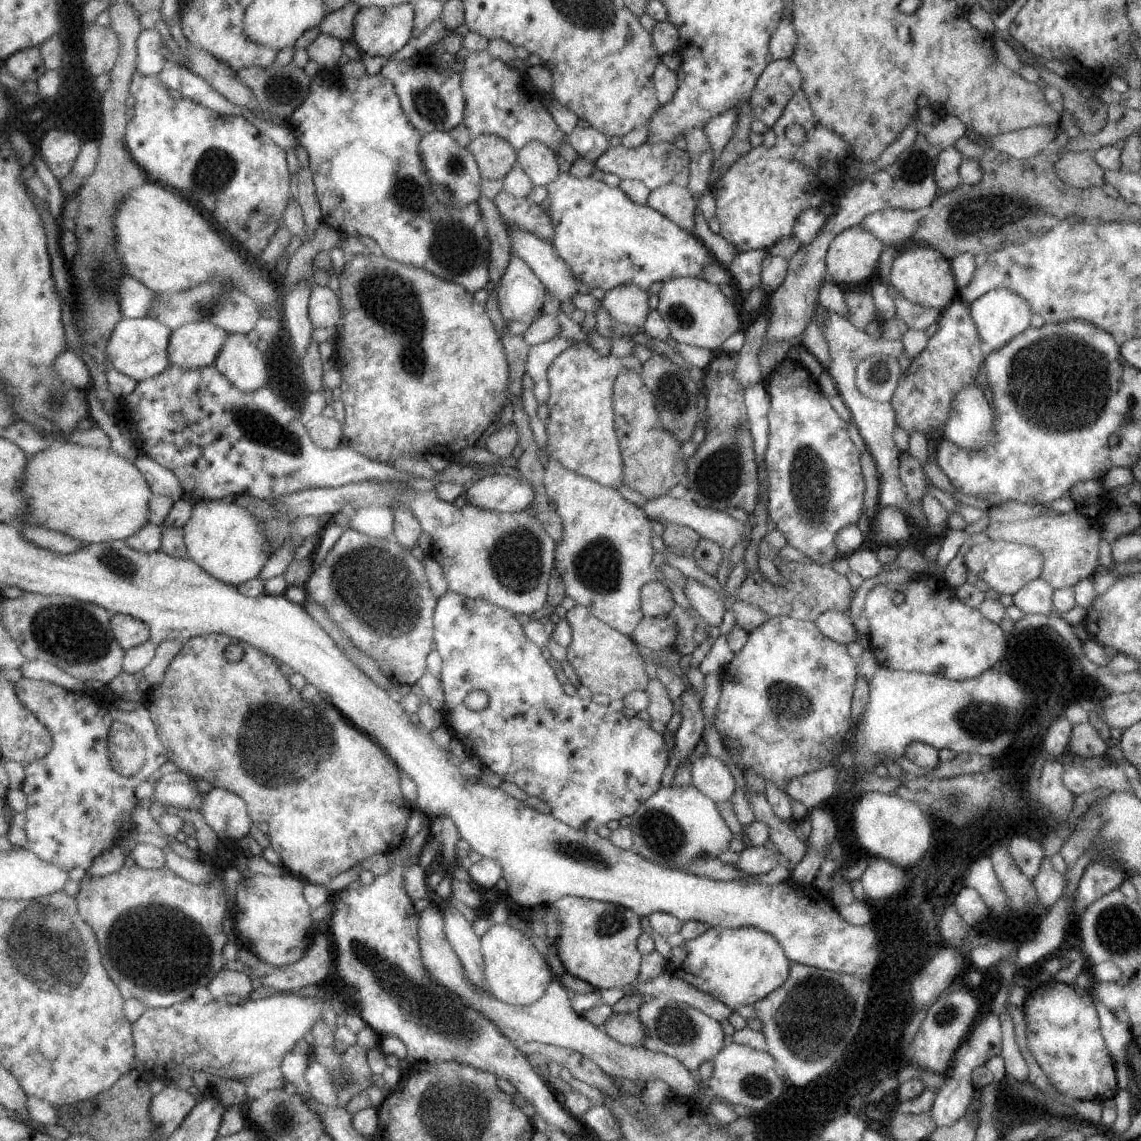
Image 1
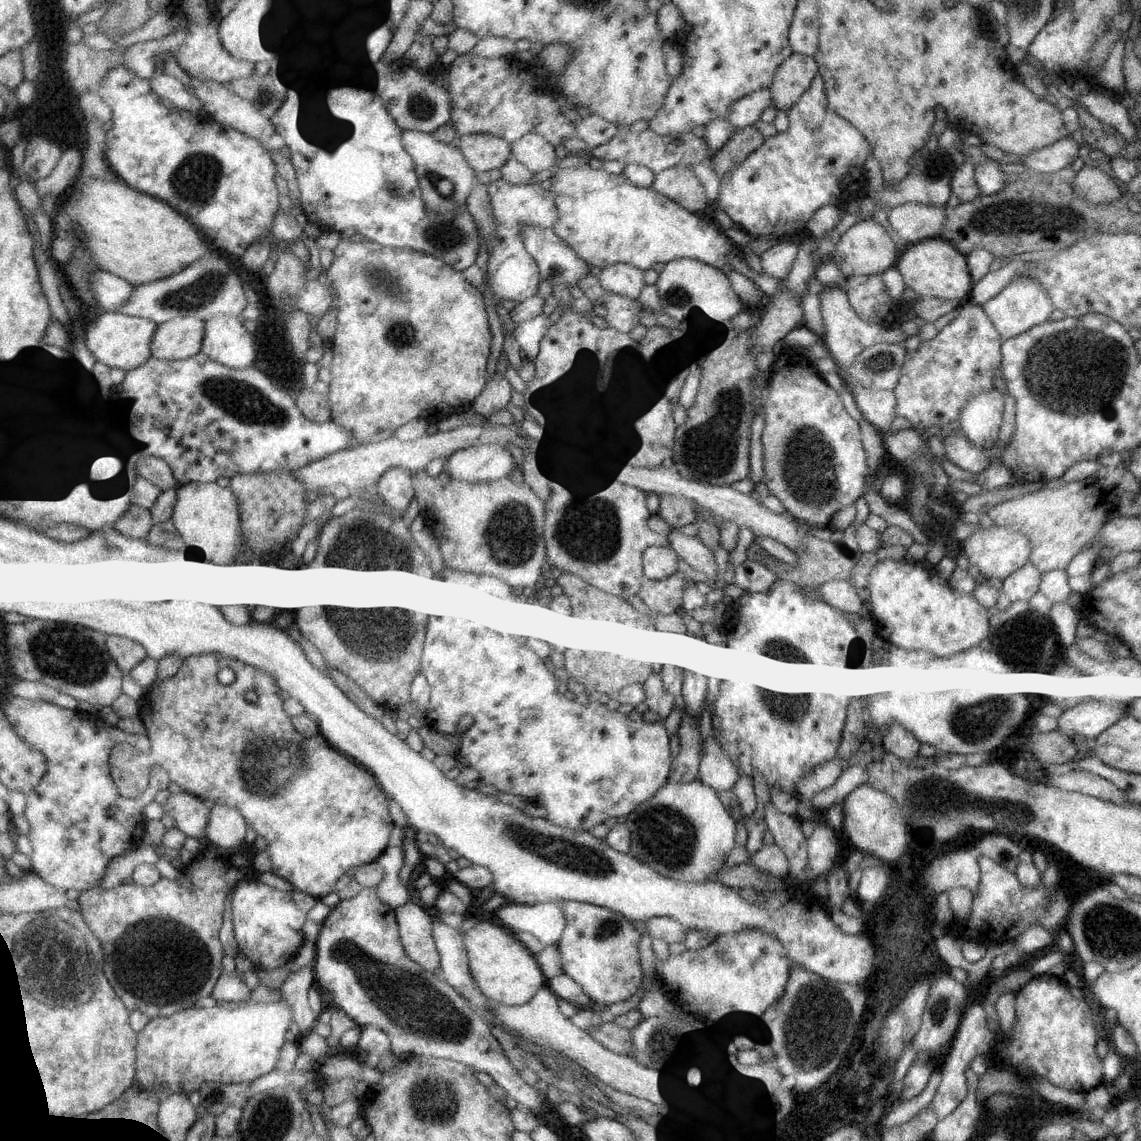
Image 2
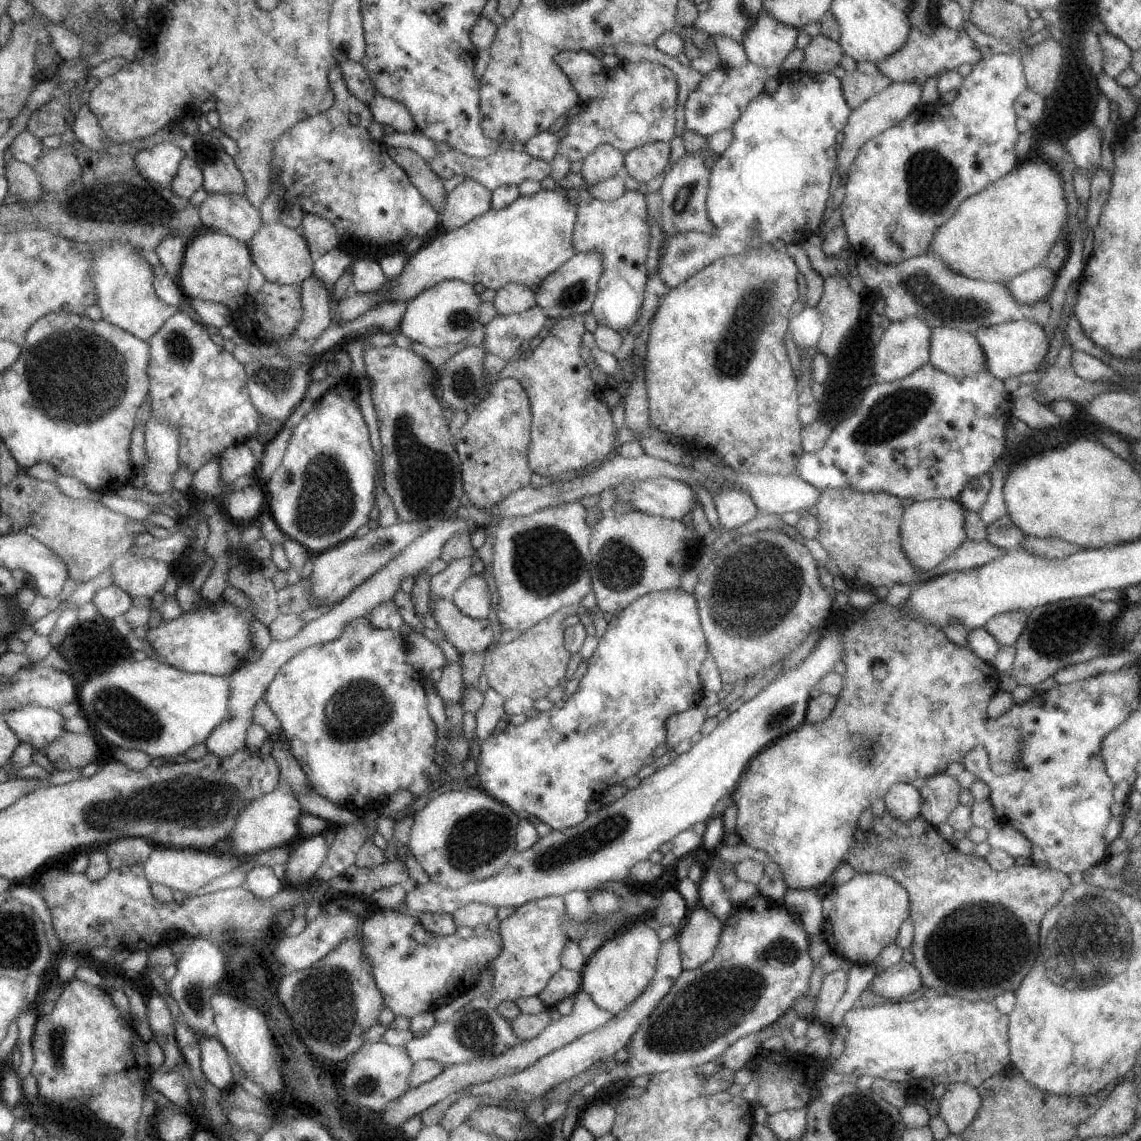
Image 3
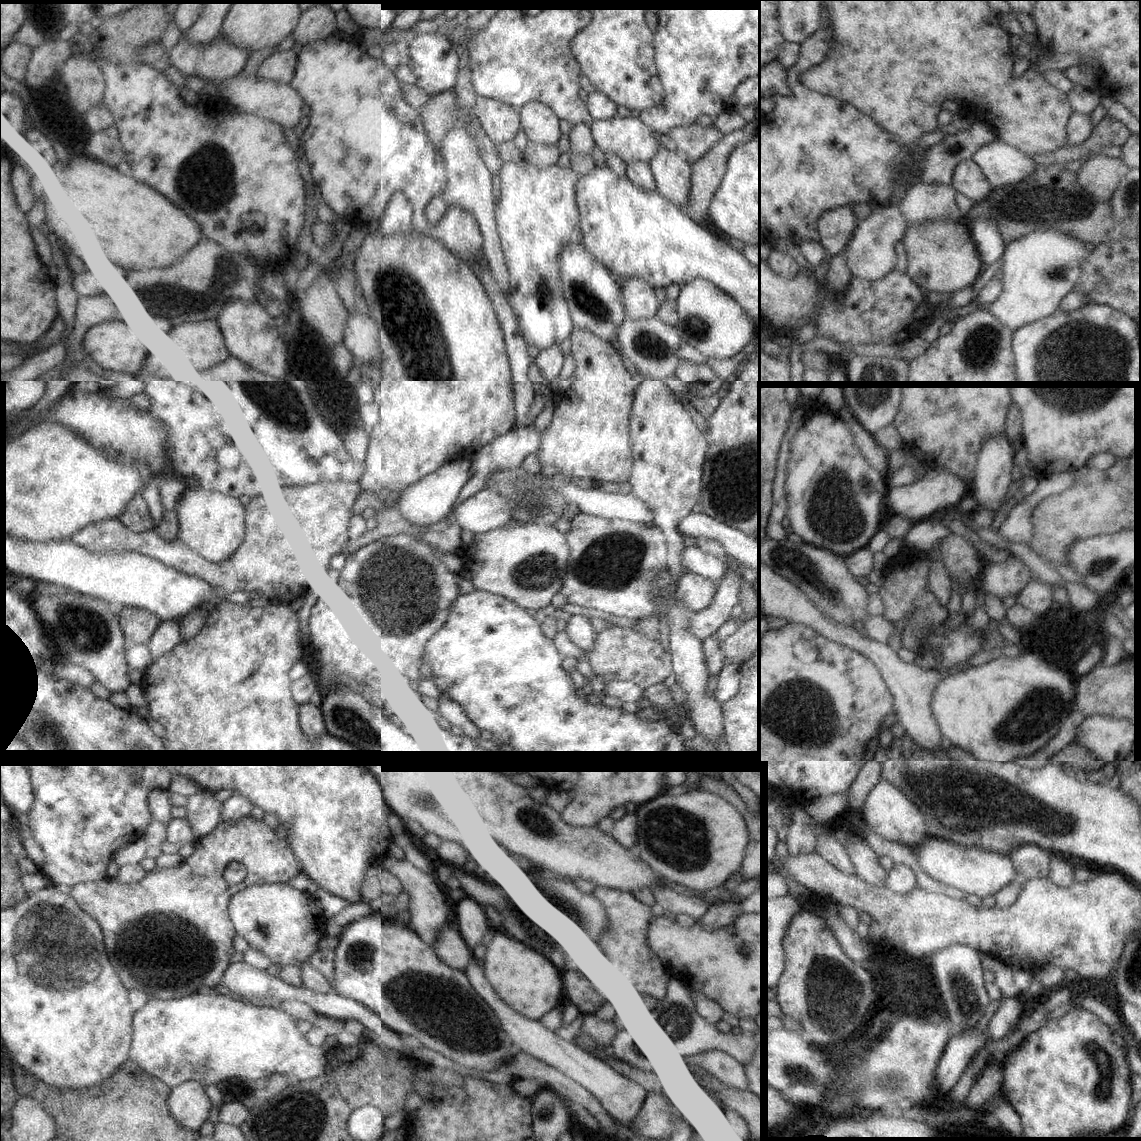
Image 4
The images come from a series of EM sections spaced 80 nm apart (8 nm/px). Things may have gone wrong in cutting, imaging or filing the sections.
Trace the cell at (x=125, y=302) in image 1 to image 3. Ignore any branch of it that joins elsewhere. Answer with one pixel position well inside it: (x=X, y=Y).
(x=1037, y=284)

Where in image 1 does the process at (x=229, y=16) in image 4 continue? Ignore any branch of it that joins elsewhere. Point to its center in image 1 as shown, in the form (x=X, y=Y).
(x=284, y=10)

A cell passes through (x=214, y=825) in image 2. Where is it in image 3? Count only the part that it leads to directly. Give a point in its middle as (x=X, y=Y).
(x=901, y=800)

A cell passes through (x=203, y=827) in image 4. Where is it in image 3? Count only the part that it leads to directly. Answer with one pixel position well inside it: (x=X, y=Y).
(x=939, y=796)

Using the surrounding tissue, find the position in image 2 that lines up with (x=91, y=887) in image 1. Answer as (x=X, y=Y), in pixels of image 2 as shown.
(x=94, y=905)

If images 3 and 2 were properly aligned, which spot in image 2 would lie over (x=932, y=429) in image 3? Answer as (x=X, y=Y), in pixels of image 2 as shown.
(x=198, y=413)

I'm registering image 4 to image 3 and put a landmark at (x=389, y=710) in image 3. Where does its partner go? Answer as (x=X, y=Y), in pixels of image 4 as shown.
(x=768, y=711)

